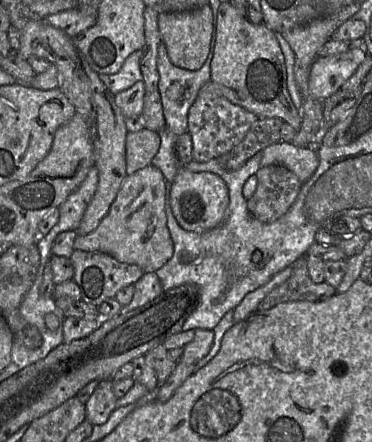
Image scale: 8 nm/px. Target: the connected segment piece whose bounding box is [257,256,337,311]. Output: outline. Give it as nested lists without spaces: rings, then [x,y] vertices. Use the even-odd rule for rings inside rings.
[[[305,256],[298,258],[291,267],[291,276],[259,303],[257,311],[266,311],[284,302],[323,301],[337,293],[336,288],[327,282],[314,283],[311,280]]]

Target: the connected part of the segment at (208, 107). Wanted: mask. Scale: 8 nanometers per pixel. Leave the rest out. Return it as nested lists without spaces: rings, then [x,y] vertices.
[[[211,81],[204,84],[188,112],[188,133],[192,139],[193,160],[207,162],[237,146],[259,118],[226,99]]]

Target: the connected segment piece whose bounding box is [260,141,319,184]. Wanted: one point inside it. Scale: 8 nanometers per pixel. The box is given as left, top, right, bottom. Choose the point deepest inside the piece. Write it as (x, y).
(303, 161)

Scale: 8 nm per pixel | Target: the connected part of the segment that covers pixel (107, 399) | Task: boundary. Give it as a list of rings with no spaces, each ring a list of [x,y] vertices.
[[[113,380],[99,382],[98,387],[85,403],[86,420],[92,425],[101,425],[107,422],[116,409],[116,398],[113,392]]]

